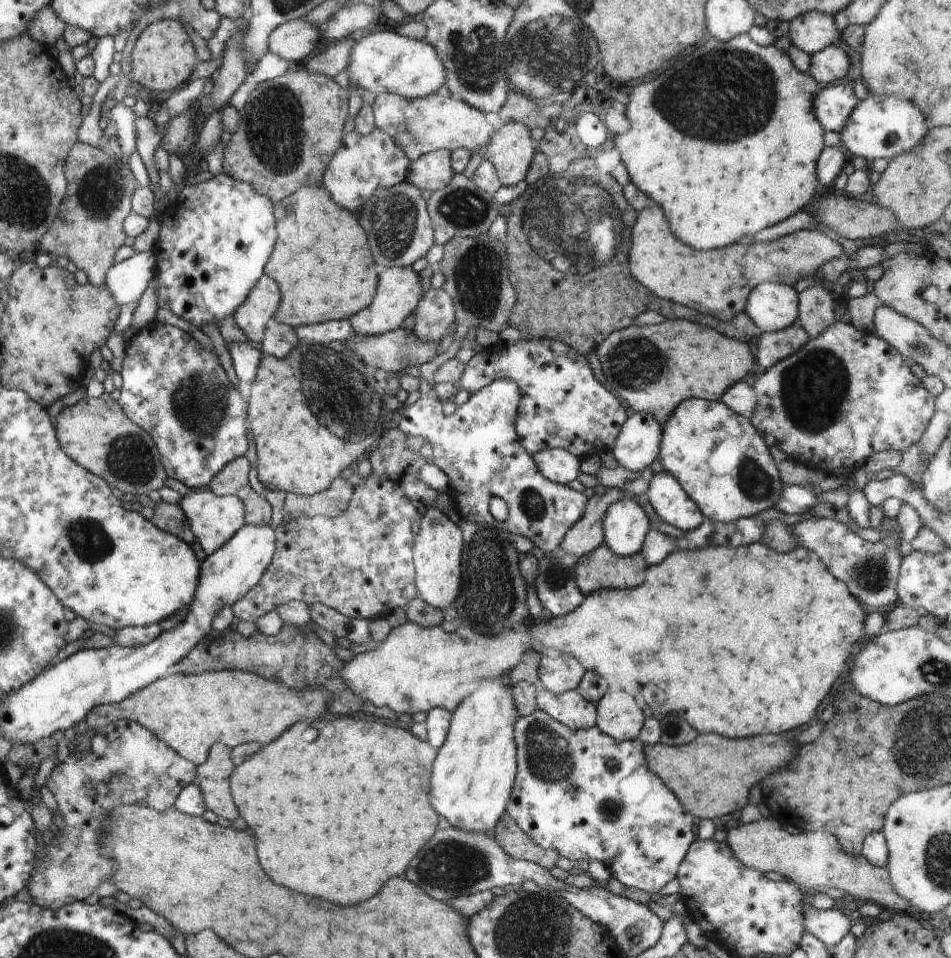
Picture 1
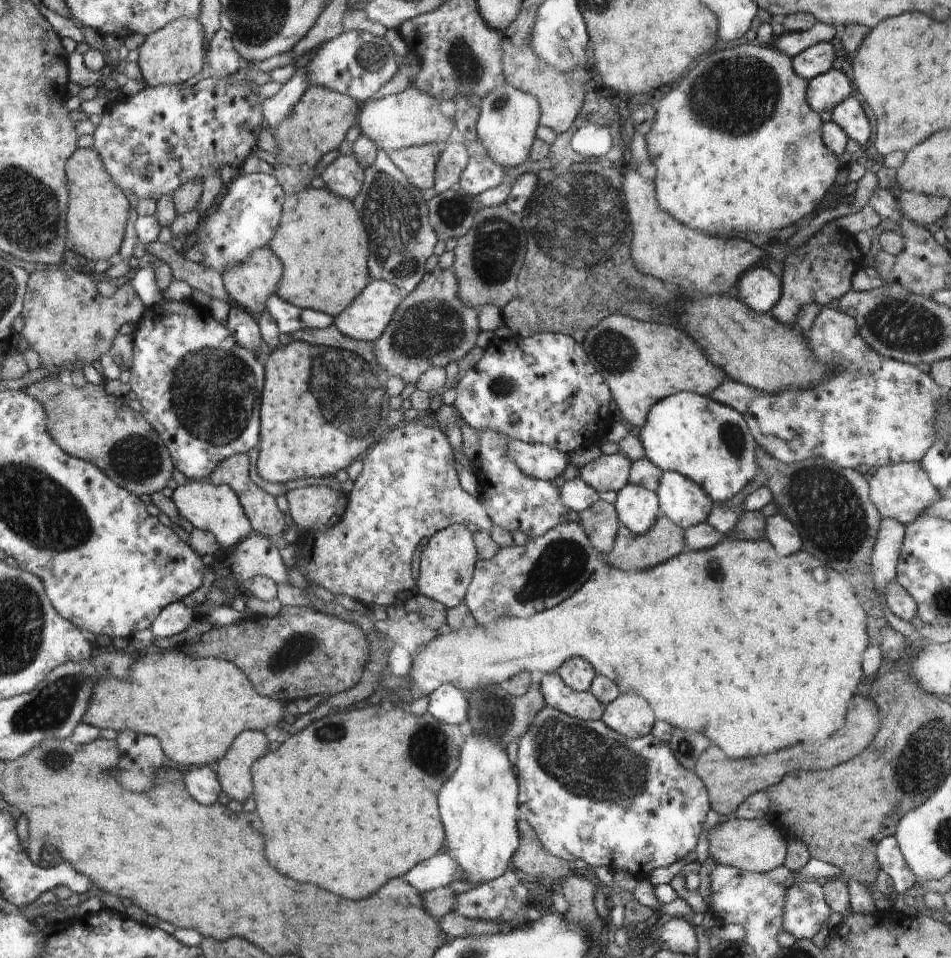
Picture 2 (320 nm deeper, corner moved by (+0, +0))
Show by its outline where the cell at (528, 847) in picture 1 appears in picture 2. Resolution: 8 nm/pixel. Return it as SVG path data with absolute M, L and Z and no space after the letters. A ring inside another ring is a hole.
M520 820L519 834L521 844L513 858L515 871L520 870L536 878L543 877L548 883L568 876L568 861L556 858L543 846L531 823Z

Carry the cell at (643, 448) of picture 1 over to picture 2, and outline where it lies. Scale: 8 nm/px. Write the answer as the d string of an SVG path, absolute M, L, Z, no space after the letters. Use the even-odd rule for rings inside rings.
M618 452L614 455L601 455L579 468L579 476L596 492L612 490L618 492L629 482L631 460Z

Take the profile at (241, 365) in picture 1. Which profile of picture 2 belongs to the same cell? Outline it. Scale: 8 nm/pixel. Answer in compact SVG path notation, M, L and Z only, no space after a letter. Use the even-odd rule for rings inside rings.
M231 303L227 324L240 346L248 350L257 350L262 340L256 316L244 310L238 304Z

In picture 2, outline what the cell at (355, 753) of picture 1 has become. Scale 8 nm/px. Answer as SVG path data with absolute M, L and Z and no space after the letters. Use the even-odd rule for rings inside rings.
M392 702L388 710L378 708L378 705L372 705L352 708L346 712L336 711L334 714L316 719L302 732L288 738L278 750L268 752L266 756L256 760L252 766L252 776L256 774L256 804L258 804L260 818L264 818L264 834L268 834L268 858L272 858L272 862L276 862L276 870L280 870L280 874L288 874L290 878L312 882L316 886L324 886L326 890L342 894L344 898L362 900L368 894L376 892L390 878L402 878L416 864L434 857L436 852L442 848L444 838L447 838L444 836L446 827L442 826L443 822L440 822L440 816L438 816L436 796L438 796L442 784L450 778L450 772L456 772L456 768L460 764L461 747L466 740L466 735L460 730L461 728L458 726L441 723L428 711L424 715L417 716L409 712L406 706Z

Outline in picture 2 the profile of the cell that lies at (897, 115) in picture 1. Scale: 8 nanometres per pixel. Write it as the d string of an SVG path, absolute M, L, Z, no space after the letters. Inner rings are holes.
M850 95L831 112L831 119L844 130L846 136L864 147L870 138L870 123L856 97Z

